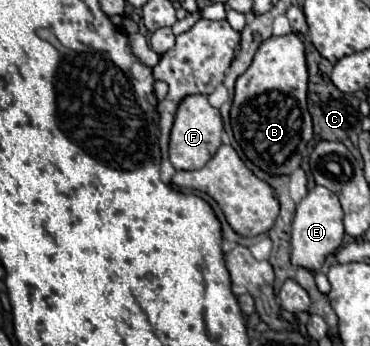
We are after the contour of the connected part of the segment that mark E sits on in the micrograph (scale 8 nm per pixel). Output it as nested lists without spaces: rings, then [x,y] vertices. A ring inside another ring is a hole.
[[[314,187],[296,207],[296,217],[292,221],[292,265],[304,267],[308,271],[320,271],[326,257],[340,249],[344,241],[344,211],[340,209],[338,197],[326,187]]]

